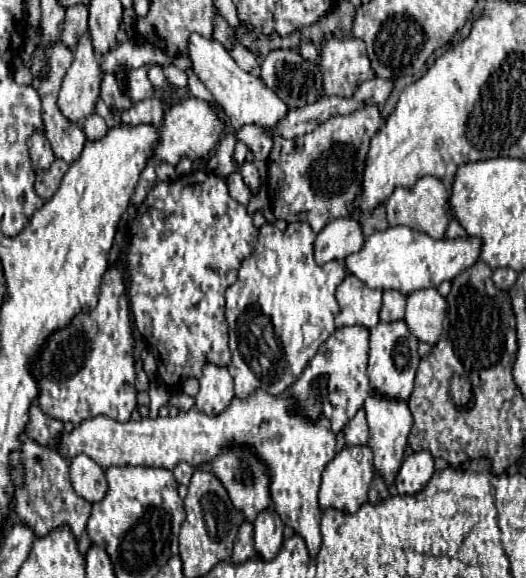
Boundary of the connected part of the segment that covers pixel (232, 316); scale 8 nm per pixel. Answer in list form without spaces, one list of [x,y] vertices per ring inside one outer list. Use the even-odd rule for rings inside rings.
[[[308,222],[288,224],[286,230],[278,230],[272,224],[260,228],[256,248],[248,260],[242,262],[238,280],[226,290],[226,322],[230,328],[230,352],[232,362],[228,372],[234,378],[234,392],[238,398],[248,398],[256,390],[264,390],[272,396],[280,396],[302,374],[310,358],[318,352],[324,340],[336,330],[334,316],[340,312],[336,302],[336,288],[346,276],[340,262],[328,262],[318,266],[314,262],[314,232]]]

